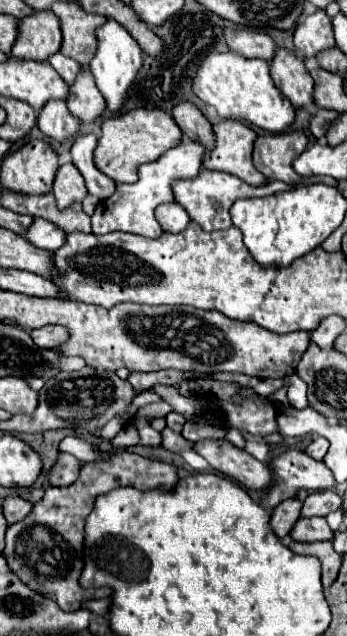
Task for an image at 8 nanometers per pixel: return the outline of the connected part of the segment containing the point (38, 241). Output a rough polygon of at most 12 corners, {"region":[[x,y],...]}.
{"region":[[33,218],[25,238],[37,248],[57,250],[65,232]]}

